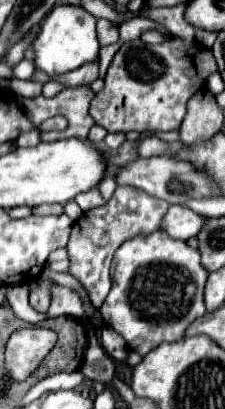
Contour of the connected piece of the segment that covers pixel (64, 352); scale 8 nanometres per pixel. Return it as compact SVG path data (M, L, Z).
M56 317L46 319L44 325L58 333L58 343L44 359L44 375L54 375L62 371L78 371L82 361L82 351L86 345L86 329L84 325L74 317Z

